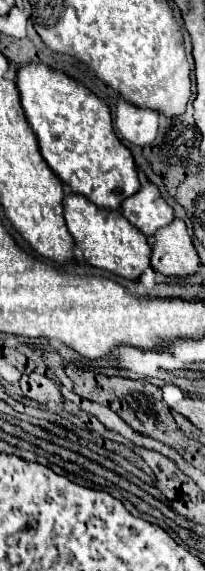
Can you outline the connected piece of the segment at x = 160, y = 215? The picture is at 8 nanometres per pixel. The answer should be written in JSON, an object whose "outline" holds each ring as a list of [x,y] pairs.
{"outline":[[[148,182],[136,194],[128,196],[120,206],[124,218],[134,224],[144,236],[152,236],[158,228],[174,220],[174,210],[164,202],[156,184]]]}

